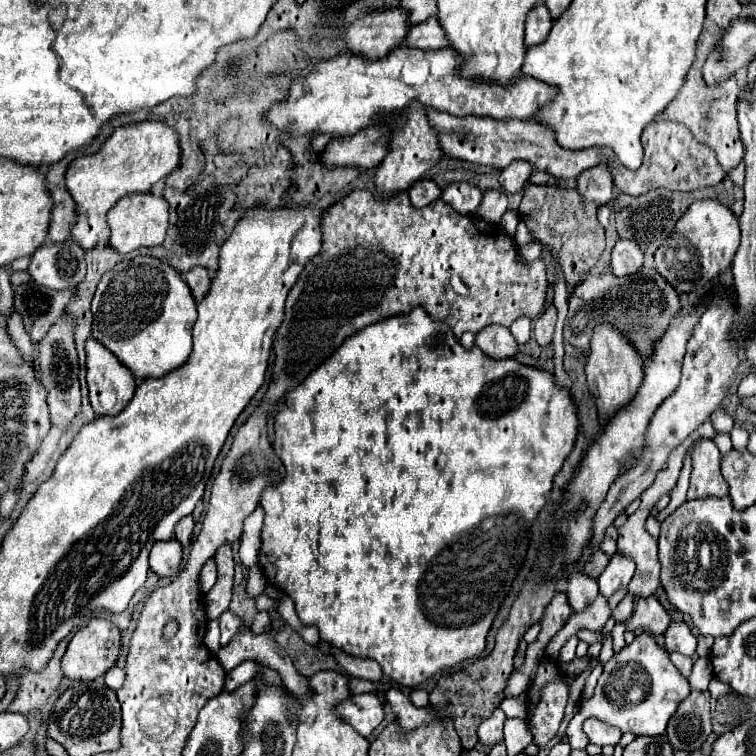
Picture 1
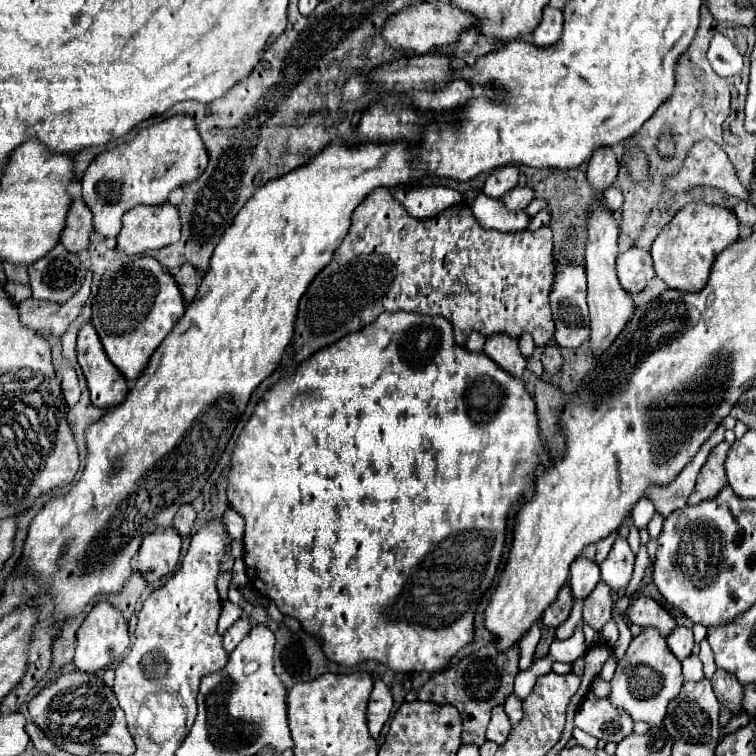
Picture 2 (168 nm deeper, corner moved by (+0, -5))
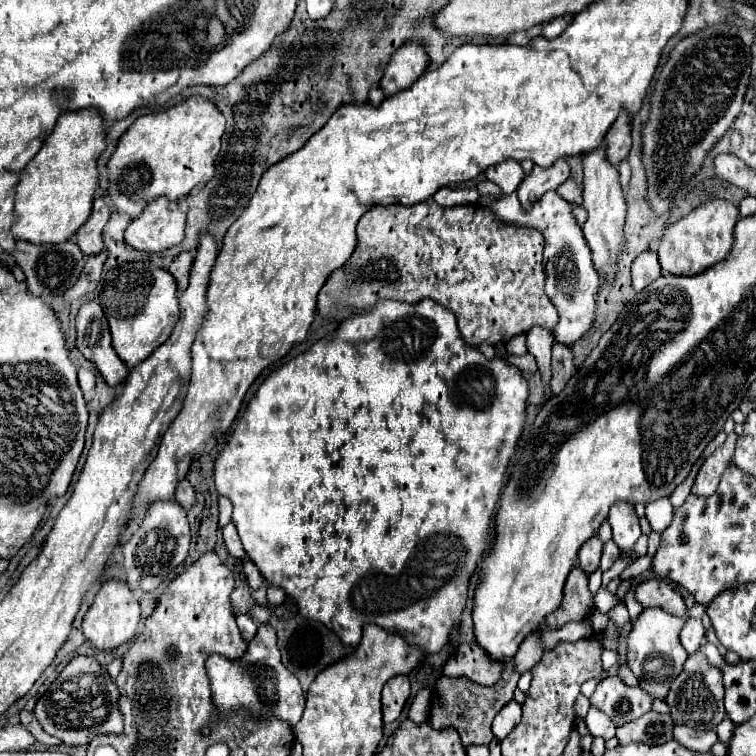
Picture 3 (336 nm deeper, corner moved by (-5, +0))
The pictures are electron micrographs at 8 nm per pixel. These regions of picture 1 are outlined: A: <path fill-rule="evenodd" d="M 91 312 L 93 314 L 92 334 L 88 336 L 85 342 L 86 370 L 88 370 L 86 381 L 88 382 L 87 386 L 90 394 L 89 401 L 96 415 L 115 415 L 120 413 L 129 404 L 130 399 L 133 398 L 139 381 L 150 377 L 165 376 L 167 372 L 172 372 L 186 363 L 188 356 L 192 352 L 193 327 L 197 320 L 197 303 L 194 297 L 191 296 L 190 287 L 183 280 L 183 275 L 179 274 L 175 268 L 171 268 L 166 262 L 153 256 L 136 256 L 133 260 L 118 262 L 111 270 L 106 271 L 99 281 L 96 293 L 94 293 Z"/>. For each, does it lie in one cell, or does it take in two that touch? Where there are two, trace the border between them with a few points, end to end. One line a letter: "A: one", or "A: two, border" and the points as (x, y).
A: two, border (90, 335), (106, 347), (139, 380)

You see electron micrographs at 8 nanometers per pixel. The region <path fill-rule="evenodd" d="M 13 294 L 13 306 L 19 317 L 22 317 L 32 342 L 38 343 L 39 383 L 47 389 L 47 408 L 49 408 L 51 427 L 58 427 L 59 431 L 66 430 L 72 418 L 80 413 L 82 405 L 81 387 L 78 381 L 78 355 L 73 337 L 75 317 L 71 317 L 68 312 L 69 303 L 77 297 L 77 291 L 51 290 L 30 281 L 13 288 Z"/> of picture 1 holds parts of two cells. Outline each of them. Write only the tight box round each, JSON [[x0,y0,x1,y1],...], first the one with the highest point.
[[13,281,77,343],[38,312,82,431]]

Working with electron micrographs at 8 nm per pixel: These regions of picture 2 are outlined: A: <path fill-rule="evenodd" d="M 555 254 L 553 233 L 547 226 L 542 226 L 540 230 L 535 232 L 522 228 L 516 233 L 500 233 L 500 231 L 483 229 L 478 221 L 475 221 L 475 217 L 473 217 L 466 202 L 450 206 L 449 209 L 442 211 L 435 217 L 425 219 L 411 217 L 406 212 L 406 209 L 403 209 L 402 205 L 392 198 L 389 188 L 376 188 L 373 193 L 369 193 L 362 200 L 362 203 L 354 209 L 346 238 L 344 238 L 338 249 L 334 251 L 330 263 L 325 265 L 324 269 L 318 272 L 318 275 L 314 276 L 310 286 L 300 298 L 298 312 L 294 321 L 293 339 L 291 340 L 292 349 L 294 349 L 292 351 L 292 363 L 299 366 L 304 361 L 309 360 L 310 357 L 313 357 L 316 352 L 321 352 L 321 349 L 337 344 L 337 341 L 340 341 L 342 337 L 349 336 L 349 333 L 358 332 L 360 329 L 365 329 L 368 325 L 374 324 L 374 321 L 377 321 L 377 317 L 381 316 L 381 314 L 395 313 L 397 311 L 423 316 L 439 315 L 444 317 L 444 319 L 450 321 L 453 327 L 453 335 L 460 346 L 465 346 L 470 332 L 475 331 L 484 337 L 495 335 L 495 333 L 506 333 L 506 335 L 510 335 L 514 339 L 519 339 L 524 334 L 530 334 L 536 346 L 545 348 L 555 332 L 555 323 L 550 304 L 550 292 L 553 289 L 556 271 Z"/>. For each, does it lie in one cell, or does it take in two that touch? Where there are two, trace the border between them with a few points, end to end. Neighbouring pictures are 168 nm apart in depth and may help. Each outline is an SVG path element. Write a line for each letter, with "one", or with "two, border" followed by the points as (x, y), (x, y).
A: one

